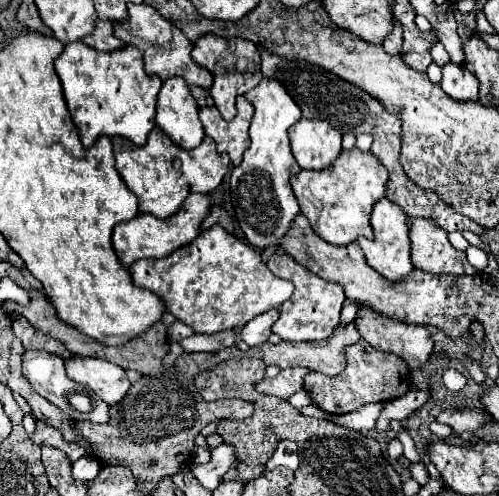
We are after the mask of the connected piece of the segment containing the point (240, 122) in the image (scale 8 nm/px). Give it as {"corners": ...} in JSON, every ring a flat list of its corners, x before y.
{"corners":[[241,95,237,97,237,115,233,121,223,121,217,107,201,107,201,123,205,135,217,143,217,153,227,153,233,165,239,165,249,147,249,121,253,105]]}

